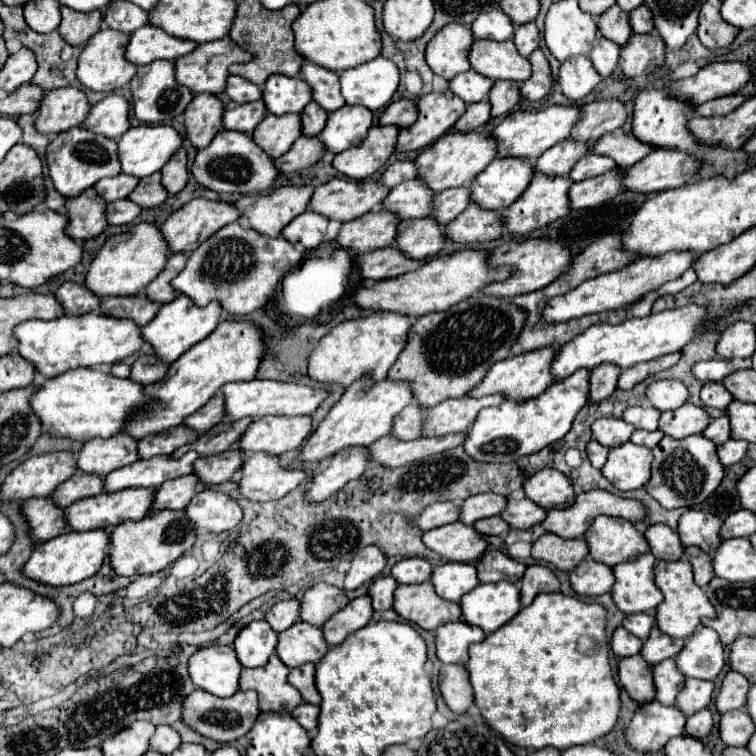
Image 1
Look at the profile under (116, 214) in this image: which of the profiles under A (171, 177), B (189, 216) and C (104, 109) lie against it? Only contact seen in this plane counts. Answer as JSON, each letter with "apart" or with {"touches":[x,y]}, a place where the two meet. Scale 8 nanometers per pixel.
{"A":"apart","B":"apart","C":"apart"}

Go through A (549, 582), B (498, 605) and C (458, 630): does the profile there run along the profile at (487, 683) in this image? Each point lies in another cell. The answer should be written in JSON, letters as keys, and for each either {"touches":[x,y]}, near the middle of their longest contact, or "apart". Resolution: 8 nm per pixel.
{"A":{"touches":[537,595]},"B":{"touches":[505,623]},"C":{"touches":[470,646]}}

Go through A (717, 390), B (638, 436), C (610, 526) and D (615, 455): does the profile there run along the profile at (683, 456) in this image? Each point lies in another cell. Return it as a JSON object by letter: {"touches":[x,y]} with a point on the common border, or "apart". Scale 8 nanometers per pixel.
{"A":"apart","B":{"touches":[659,443]},"C":"apart","D":{"touches":[651,467]}}

